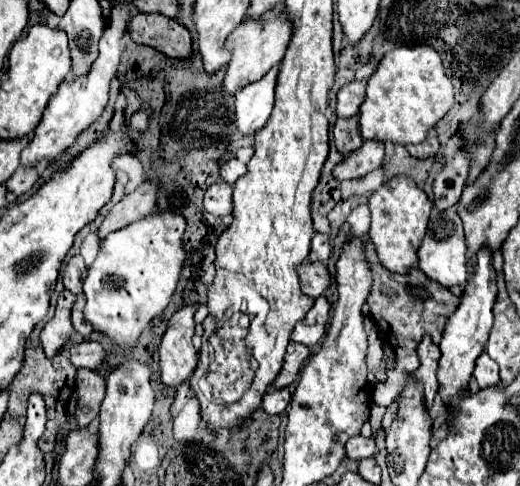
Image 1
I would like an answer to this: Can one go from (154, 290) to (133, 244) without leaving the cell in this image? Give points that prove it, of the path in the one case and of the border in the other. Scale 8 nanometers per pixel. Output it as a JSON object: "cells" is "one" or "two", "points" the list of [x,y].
{"cells":"one","points":[[150,278]]}

